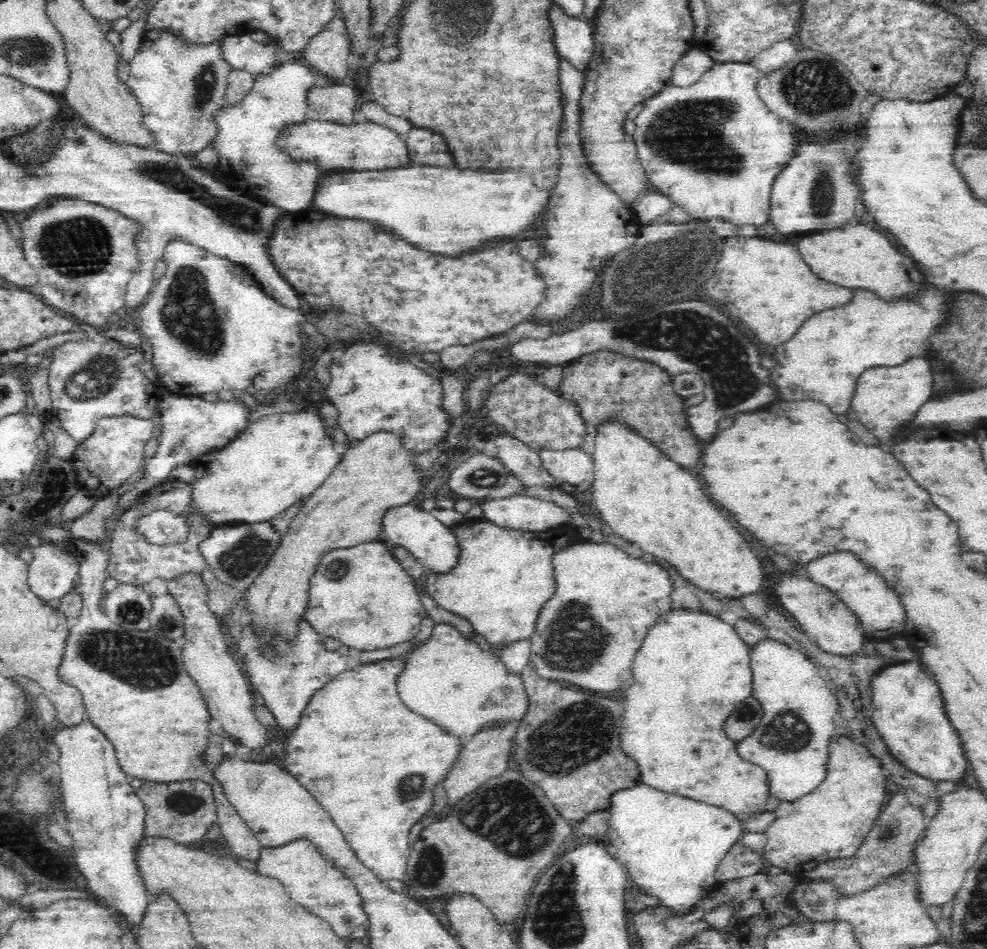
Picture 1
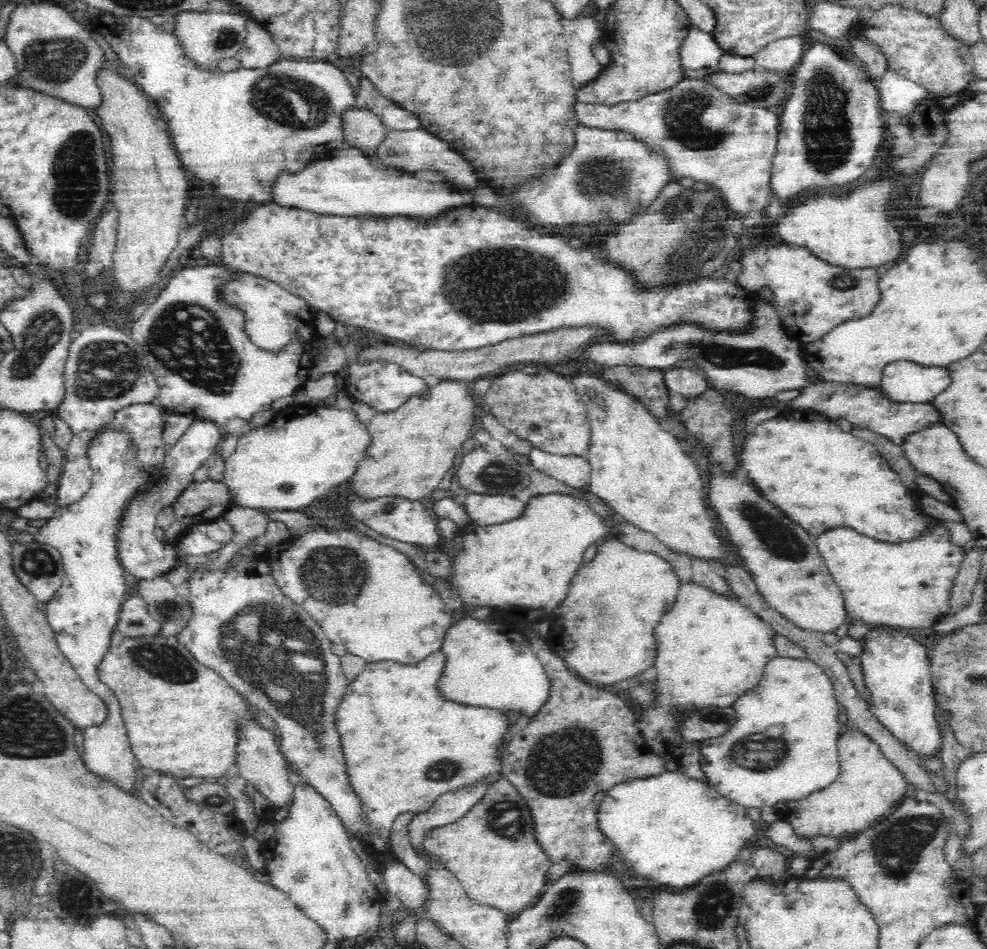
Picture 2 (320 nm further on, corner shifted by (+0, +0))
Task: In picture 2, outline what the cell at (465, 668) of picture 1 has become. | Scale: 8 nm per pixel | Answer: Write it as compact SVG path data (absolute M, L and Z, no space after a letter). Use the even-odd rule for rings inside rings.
M464 617L452 624L446 630L445 637L442 652L444 652L446 666L438 680L438 692L442 698L464 706L502 711L504 714L516 710L530 719L536 716L536 712L547 701L550 685L543 664L532 649L520 644L501 623L492 620L482 621L474 617Z

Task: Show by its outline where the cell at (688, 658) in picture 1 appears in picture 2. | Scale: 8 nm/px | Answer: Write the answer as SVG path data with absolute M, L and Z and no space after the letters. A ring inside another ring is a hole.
M681 584L672 610L656 626L656 698L644 708L638 720L638 730L648 748L663 761L665 770L685 774L708 785L708 777L702 770L702 741L688 740L683 735L680 722L684 715L690 715L708 707L732 707L738 698L748 693L760 682L764 667L776 656L771 636L776 633L749 608L740 605L736 598L720 596L697 584Z

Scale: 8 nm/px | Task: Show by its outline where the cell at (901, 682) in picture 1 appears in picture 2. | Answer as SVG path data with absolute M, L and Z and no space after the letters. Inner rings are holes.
M870 630L864 636L867 641L864 653L861 657L861 665L866 688L870 691L870 704L872 705L873 714L878 721L884 725L892 736L908 752L918 756L938 756L942 745L943 736L938 726L937 717L937 697L932 682L932 671L929 658L927 657L927 649L918 642L908 632L889 630Z

